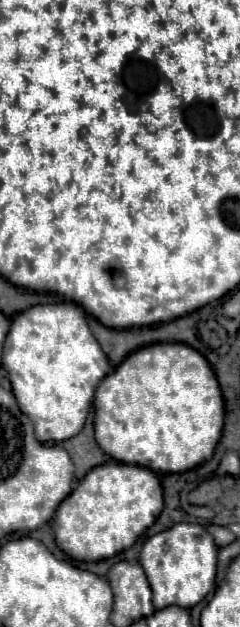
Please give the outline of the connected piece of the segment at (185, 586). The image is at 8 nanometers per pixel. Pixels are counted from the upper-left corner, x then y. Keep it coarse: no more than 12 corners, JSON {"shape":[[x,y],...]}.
{"shape":[[180,522],[140,564],[156,610],[192,608],[216,584],[214,538]]}

